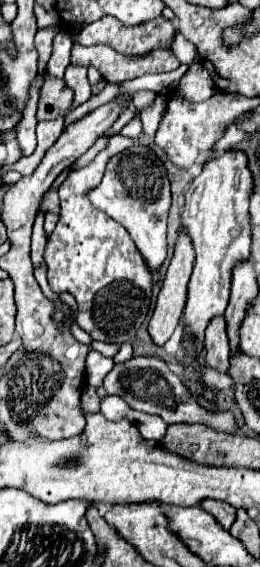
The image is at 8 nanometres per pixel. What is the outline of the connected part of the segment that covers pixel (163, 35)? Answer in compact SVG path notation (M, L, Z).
M103 16L91 24L87 24L83 30L81 30L81 44L83 46L95 46L95 44L107 44L111 46L115 52L121 52L125 56L145 56L149 52L153 52L155 48L171 48L171 42L175 38L175 26L173 22L169 22L167 18L159 16L151 22L145 22L145 24L139 24L135 28L129 28L129 26L123 26L115 16Z

